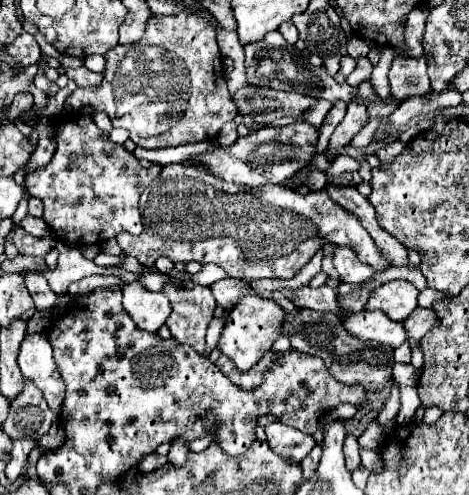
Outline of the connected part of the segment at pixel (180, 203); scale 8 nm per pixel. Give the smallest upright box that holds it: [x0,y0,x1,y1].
[116,163,388,279]

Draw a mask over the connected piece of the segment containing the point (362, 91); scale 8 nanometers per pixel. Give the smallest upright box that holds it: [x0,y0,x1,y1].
[358,79,378,101]

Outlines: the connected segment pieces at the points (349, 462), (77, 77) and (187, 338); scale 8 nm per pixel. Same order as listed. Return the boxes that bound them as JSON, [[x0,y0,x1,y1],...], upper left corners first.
[[344,435,360,473],[66,67,102,85],[138,274,216,355]]

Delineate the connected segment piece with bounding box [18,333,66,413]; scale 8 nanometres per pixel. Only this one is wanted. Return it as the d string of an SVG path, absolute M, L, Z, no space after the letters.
M32 333L24 337L18 353L18 367L26 379L32 379L36 387L40 387L52 411L58 413L66 387L56 369L52 345L44 333Z

